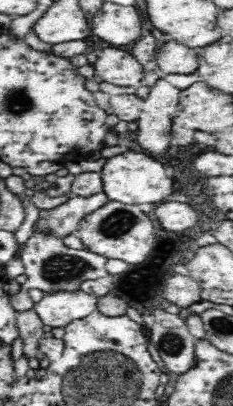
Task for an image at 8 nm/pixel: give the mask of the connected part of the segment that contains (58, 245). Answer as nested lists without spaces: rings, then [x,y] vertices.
[[[34,233],[25,242],[21,260],[23,271],[27,276],[22,288],[40,289],[44,294],[80,291],[81,284],[85,280],[98,280],[102,276],[108,276],[106,257],[73,245],[67,247],[63,243],[63,238],[42,235],[42,233]]]

